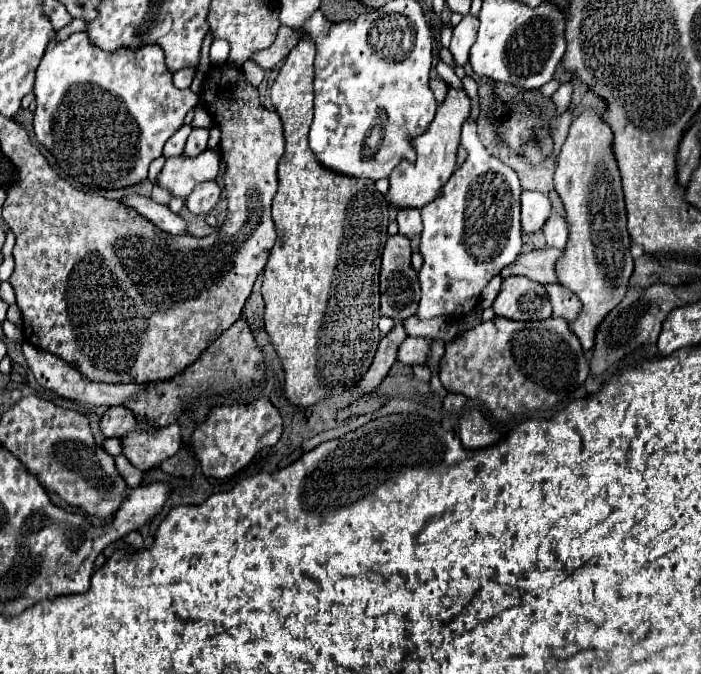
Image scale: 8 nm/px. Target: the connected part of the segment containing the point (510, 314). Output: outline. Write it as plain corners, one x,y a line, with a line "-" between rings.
526,277
504,279
492,309
498,317
514,321
542,321
552,317
552,305
546,287

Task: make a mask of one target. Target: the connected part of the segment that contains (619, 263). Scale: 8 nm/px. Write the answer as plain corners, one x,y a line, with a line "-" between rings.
596,109
582,111
570,125
554,175
554,185
564,201
570,227
568,249
564,249
564,257
556,263
556,275
558,283
576,293
584,305
578,319
570,325
584,351
592,347
596,325
624,299
632,275
624,195
612,143
614,131
602,119
602,113

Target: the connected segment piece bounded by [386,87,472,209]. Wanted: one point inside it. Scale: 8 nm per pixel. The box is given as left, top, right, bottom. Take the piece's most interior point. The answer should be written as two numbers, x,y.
414,184

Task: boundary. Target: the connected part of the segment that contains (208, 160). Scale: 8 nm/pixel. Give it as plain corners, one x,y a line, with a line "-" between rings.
206,149
196,157
176,157
168,159
160,177
158,185
166,187
174,197
186,199
198,183
216,181
220,173
220,149

